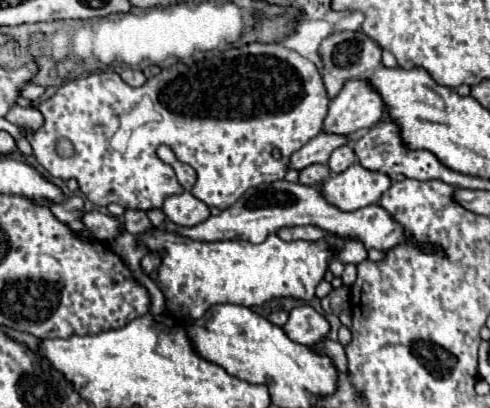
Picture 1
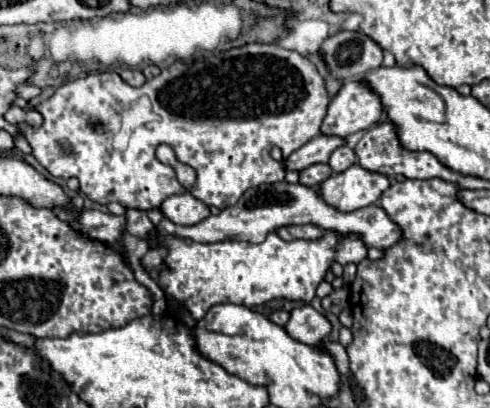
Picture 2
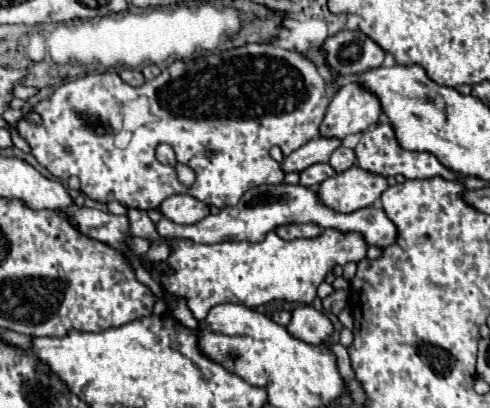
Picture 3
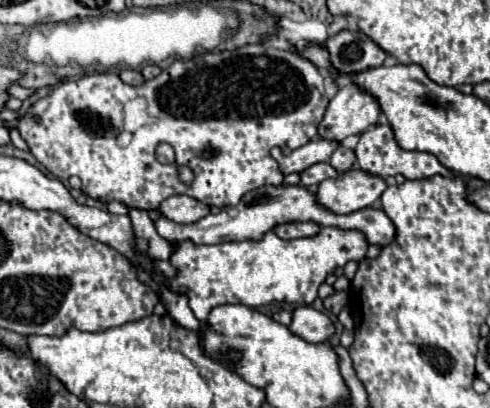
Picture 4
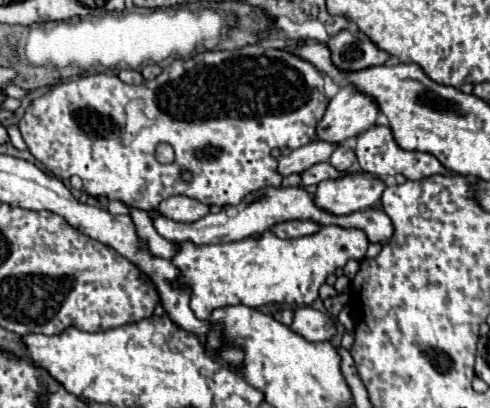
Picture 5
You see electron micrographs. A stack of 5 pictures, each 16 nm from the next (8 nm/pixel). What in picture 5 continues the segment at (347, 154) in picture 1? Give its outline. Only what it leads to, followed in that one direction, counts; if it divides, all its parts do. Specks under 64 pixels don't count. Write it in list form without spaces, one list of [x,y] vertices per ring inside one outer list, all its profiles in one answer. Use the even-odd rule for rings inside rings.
[[[338,146],[334,152],[332,152],[332,156],[330,156],[330,164],[336,168],[336,170],[350,170],[354,164],[356,164],[356,154],[354,154],[354,150],[352,148],[348,148],[348,146]]]

